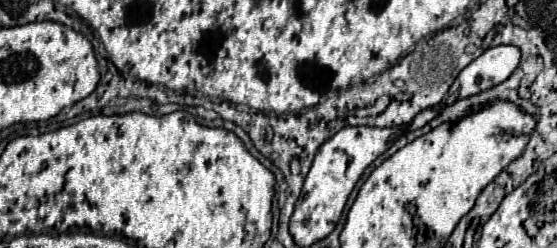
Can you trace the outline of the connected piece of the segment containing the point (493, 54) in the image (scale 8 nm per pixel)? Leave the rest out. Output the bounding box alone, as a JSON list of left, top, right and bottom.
[452,44,520,98]

